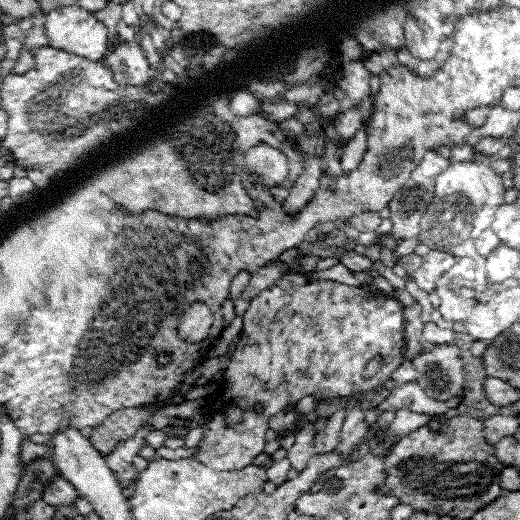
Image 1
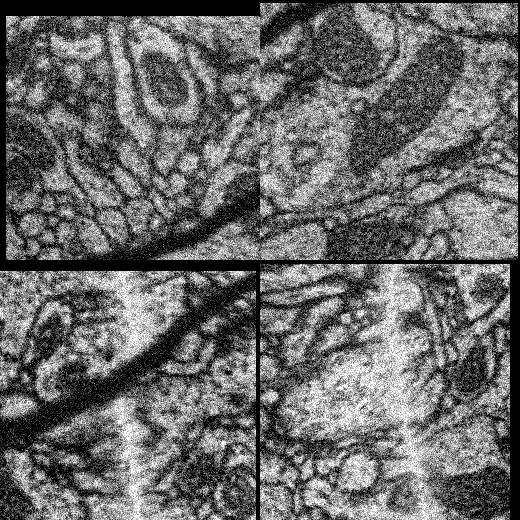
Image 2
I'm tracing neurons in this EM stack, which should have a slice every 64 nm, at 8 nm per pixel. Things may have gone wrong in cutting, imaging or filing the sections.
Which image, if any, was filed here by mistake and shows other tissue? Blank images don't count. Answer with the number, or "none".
none

